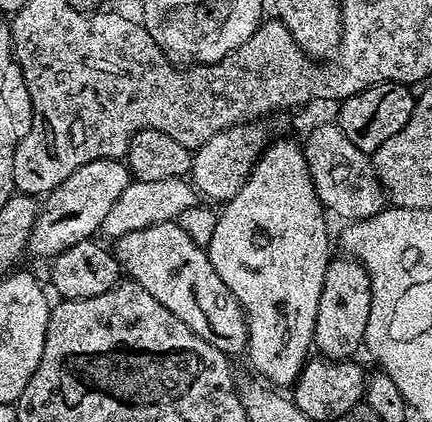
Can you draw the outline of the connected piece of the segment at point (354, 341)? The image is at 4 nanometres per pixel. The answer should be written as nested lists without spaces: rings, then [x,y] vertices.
[[[349,256],[331,257],[324,272],[324,288],[320,288],[320,304],[316,312],[314,346],[323,358],[350,360],[355,357],[358,346],[366,340],[368,312],[372,308],[372,288],[370,273],[361,262]]]

